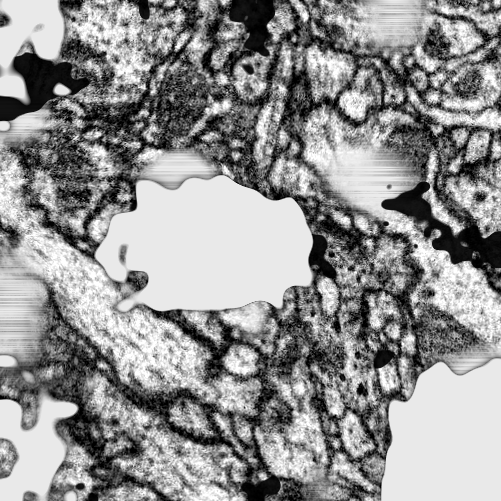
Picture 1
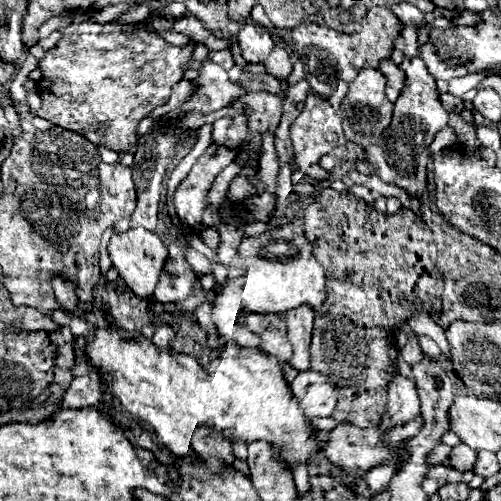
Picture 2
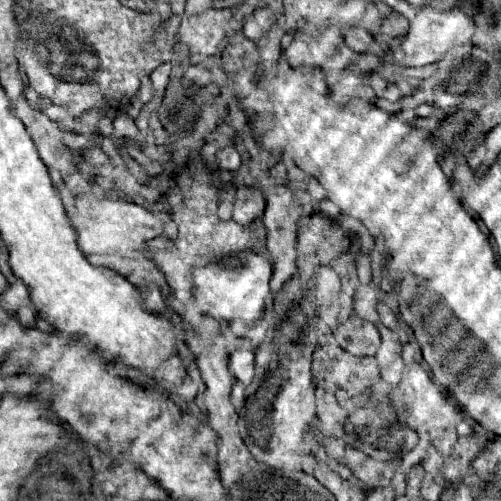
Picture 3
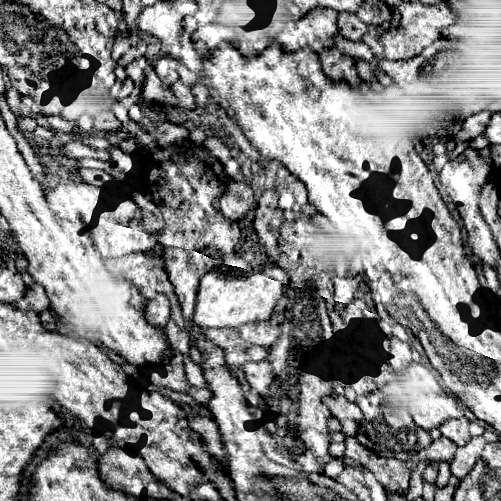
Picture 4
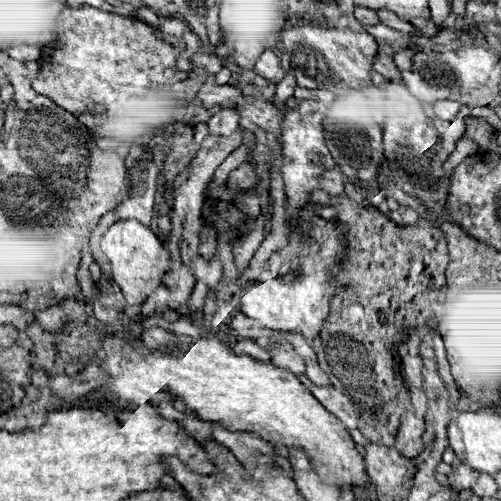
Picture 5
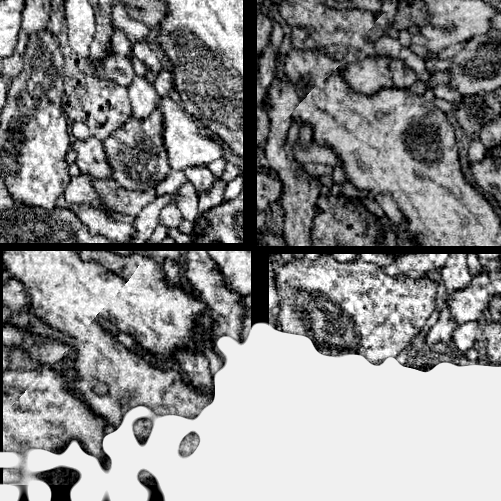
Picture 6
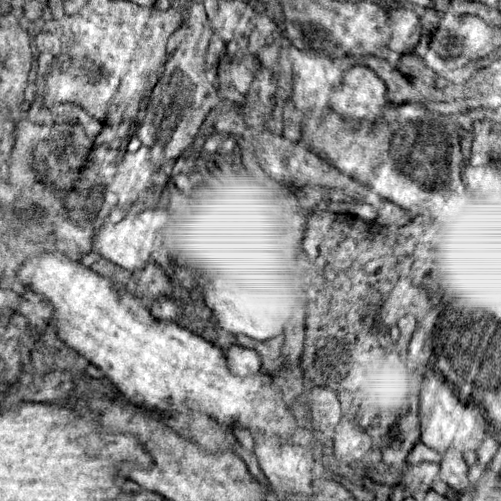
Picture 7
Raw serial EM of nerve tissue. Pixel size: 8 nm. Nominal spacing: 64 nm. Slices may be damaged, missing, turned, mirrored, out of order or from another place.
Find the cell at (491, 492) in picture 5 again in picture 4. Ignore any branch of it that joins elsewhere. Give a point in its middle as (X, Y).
(457, 430)

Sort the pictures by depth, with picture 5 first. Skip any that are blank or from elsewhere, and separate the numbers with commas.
5, 2, 7, 1, 6, 3, 4

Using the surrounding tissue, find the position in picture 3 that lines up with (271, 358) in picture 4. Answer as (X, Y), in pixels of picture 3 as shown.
(257, 350)

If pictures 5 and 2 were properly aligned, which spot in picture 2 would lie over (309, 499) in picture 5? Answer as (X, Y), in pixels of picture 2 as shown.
(266, 500)

